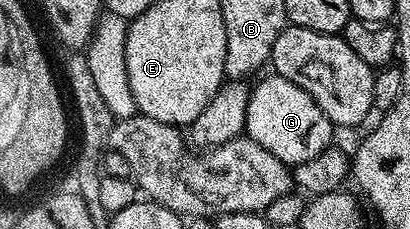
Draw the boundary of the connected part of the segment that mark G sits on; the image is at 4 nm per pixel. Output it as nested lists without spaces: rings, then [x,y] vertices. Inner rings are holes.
[[[275,73],[268,76],[252,87],[250,105],[246,109],[246,125],[244,126],[247,138],[258,141],[274,157],[278,157],[283,163],[295,165],[302,161],[310,161],[310,157],[318,157],[333,142],[332,131],[334,125],[318,109],[316,102],[294,81],[286,81],[286,77]]]

